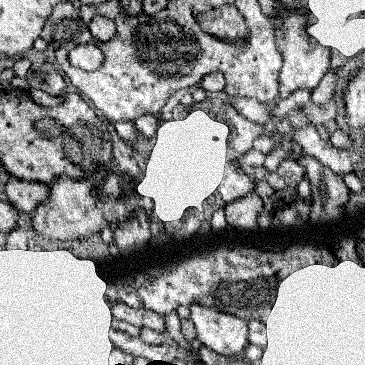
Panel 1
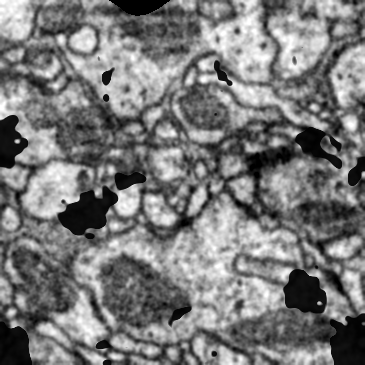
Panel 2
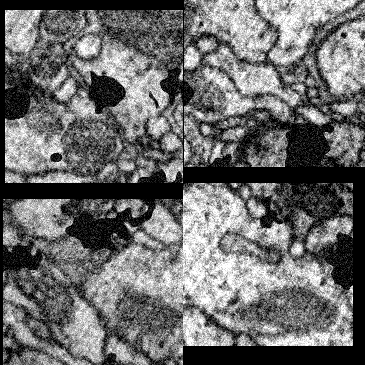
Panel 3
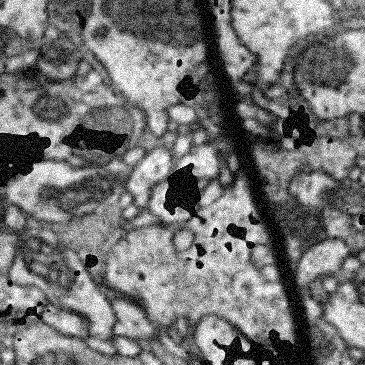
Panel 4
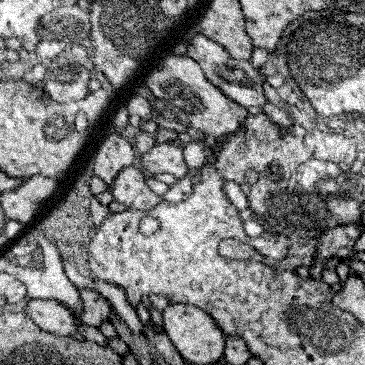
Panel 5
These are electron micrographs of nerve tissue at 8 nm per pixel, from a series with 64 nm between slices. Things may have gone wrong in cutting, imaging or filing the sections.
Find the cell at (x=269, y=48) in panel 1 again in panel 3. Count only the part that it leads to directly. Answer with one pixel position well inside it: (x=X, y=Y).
(x=147, y=51)

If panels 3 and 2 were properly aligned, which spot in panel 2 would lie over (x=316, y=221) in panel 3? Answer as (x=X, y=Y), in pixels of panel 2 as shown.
(x=328, y=240)

